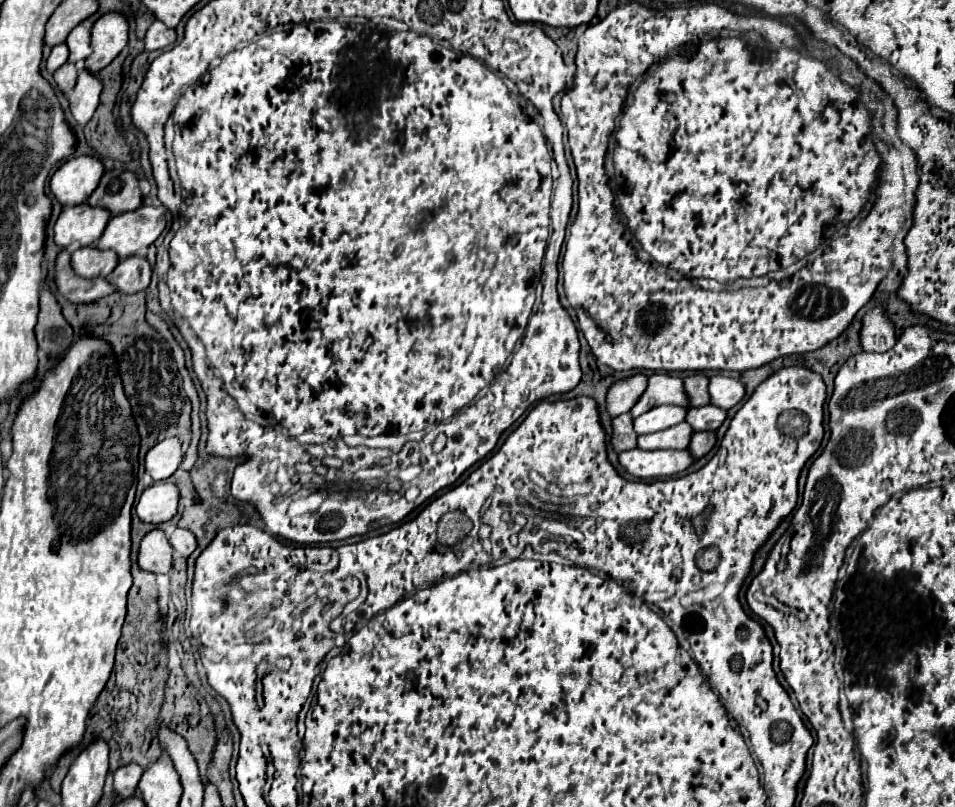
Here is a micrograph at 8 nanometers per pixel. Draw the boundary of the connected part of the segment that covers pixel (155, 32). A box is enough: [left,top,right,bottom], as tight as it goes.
[144,21,176,51]

